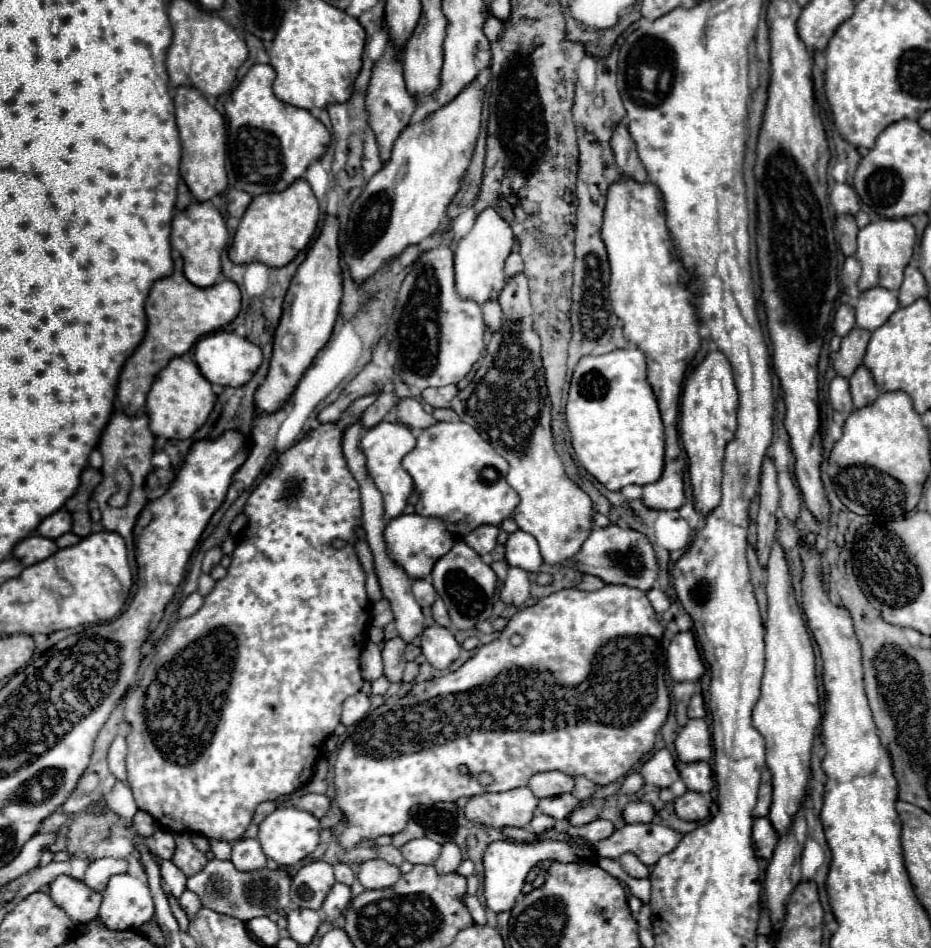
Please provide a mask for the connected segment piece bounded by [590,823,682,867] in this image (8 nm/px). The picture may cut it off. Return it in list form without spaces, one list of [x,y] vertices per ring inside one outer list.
[[[632,823],[616,829],[608,839],[602,839],[590,847],[598,857],[608,859],[618,859],[624,853],[634,853],[644,865],[652,867],[662,855],[670,853],[680,839],[682,835],[666,825]]]

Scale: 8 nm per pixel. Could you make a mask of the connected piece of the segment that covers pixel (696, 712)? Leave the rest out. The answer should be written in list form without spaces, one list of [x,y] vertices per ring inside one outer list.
[[[696,693],[688,705],[688,717],[706,717],[706,709],[704,709],[704,699],[700,693]]]

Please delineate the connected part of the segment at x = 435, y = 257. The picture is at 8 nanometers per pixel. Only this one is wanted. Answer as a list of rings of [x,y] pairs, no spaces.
[[[452,229],[442,233],[438,245],[432,249],[420,253],[420,257],[414,261],[412,271],[406,275],[400,287],[398,295],[398,305],[394,309],[394,335],[392,343],[396,345],[396,373],[400,379],[410,387],[424,391],[428,387],[444,387],[450,383],[458,383],[464,379],[474,363],[480,359],[480,355],[485,350],[484,342],[484,321],[482,321],[482,307],[474,301],[462,301],[454,289],[454,255],[452,255],[452,245],[454,235]]]

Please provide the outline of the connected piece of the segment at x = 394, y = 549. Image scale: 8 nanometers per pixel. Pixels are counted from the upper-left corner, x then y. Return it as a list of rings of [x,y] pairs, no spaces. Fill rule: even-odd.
[[[416,513],[390,519],[384,529],[384,541],[386,541],[388,557],[398,567],[402,567],[406,571],[406,575],[410,575],[412,579],[428,579],[434,563],[440,557],[444,557],[454,545],[454,537],[450,537],[446,527],[442,525],[442,521],[438,521],[434,517],[422,517]]]

